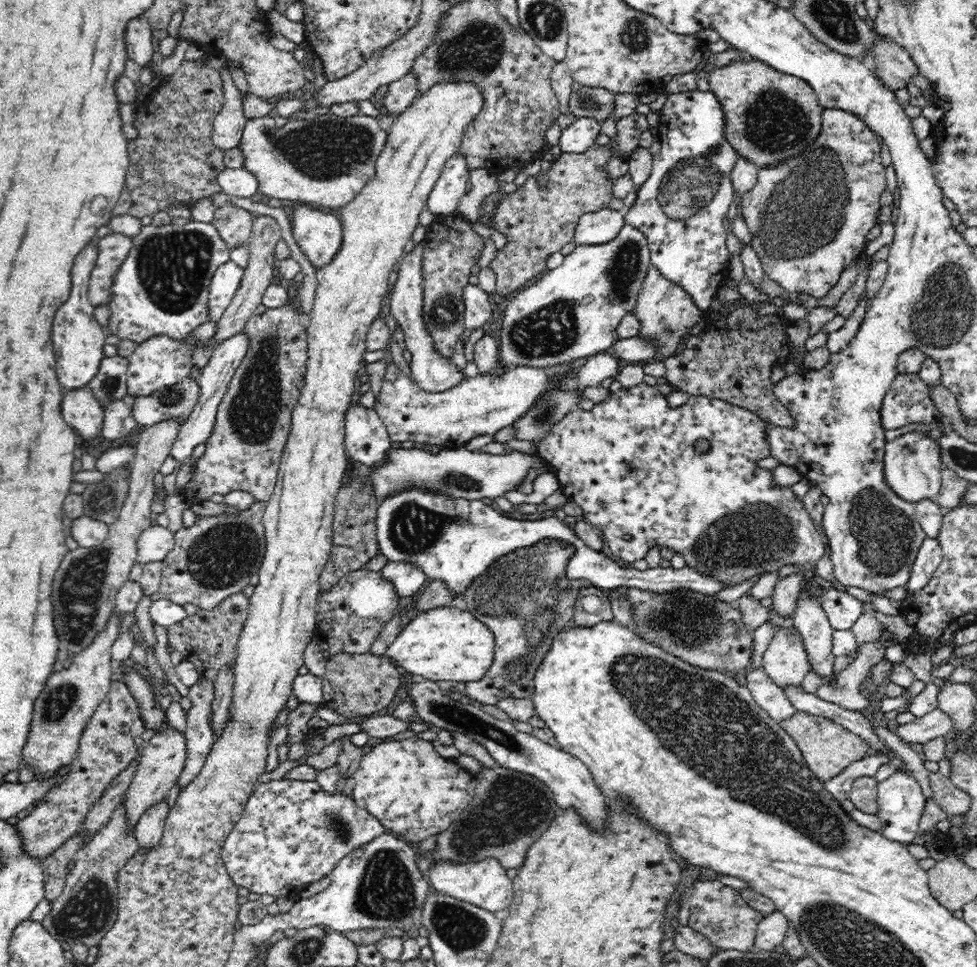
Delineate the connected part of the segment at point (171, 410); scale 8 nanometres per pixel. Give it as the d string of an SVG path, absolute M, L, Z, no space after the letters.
M188 376L170 388L162 387L148 396L134 397L131 411L136 422L145 427L170 419L184 424L198 400L199 392L199 382Z

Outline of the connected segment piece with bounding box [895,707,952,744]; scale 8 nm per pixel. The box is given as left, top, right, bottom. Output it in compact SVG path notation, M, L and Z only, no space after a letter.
M938 707L932 711L921 718L916 718L914 722L898 726L895 735L906 744L924 744L933 738L948 735L952 730L952 719Z

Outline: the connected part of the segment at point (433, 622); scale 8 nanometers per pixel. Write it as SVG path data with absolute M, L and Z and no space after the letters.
M439 607L420 613L388 646L385 656L401 671L438 682L470 682L480 680L494 660L495 641L488 626L471 613L456 607Z

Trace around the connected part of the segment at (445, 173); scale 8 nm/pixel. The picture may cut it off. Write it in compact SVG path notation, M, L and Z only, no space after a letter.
M459 154L450 157L429 194L428 210L436 217L456 213L460 199L467 193L469 176L466 158Z

